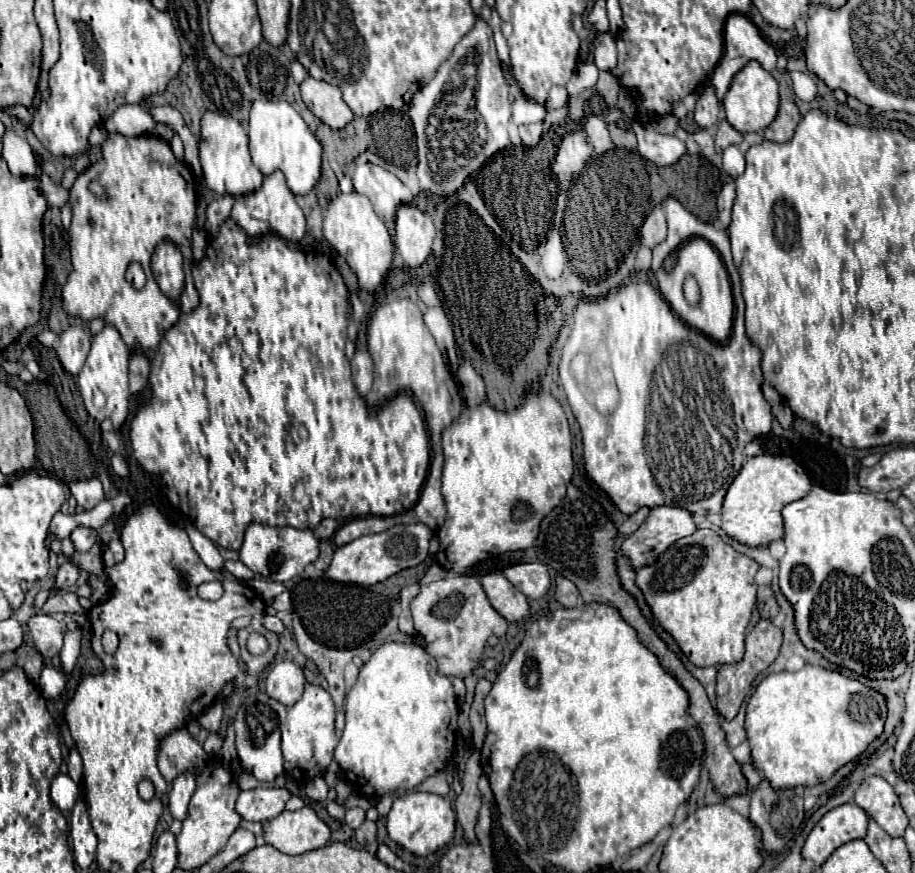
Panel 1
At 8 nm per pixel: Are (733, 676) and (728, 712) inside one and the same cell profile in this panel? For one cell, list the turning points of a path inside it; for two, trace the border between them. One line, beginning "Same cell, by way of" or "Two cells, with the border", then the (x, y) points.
Same cell, by way of (733, 694)

